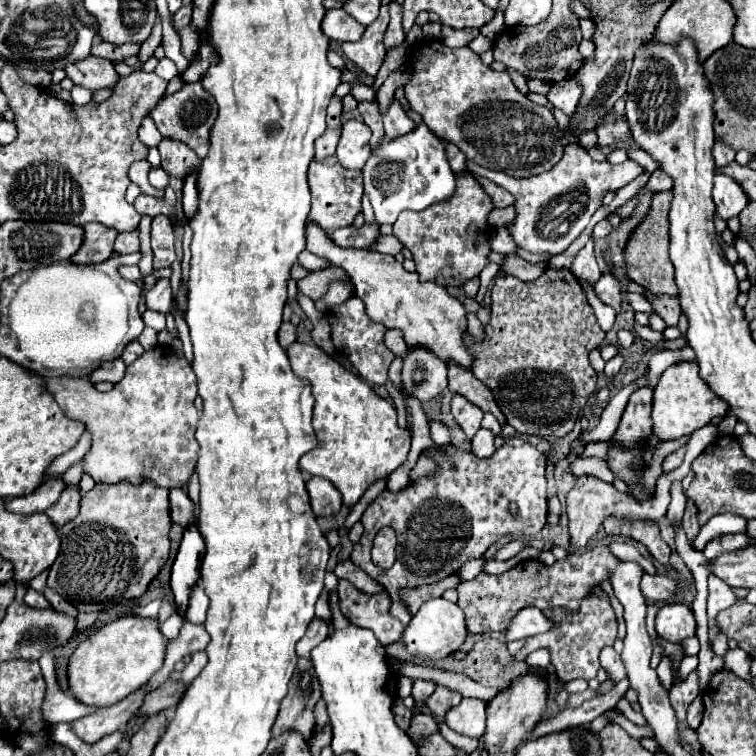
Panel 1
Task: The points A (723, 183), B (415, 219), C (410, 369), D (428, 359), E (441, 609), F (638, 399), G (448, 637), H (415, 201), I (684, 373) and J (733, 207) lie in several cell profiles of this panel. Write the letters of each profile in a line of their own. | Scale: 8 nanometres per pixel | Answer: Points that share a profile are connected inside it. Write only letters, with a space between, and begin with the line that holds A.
A J
B
C D
E G
F
H
I

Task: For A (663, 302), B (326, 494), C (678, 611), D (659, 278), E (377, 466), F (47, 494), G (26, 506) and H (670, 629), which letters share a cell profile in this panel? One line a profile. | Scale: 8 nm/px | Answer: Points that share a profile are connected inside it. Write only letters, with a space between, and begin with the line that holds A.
A
B
C H
D
E
F G

